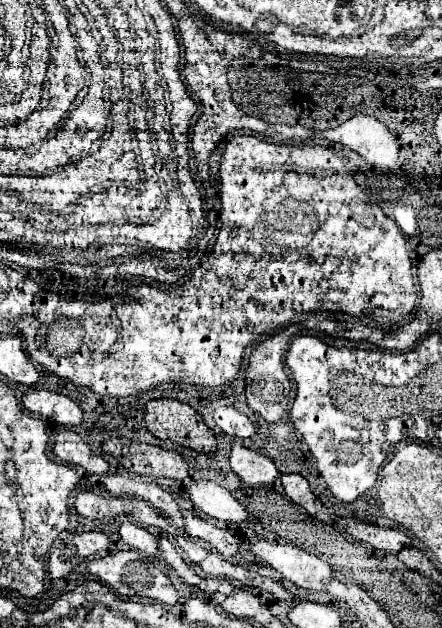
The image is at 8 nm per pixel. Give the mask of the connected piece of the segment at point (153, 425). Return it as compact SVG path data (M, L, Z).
M160 398L146 404L144 420L150 434L170 434L172 442L186 442L186 448L198 452L214 452L214 432L204 424L202 416L188 404Z

